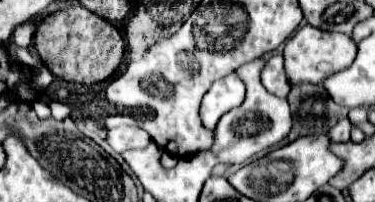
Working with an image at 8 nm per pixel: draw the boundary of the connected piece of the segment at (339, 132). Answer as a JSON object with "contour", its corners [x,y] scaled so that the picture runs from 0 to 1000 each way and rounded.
{"contour":[[[909,589],[893,629],[883,629],[883,639],[877,639],[872,678],[883,688],[883,708],[931,698],[931,649],[936,649],[936,609],[931,609],[931,589]]]}

